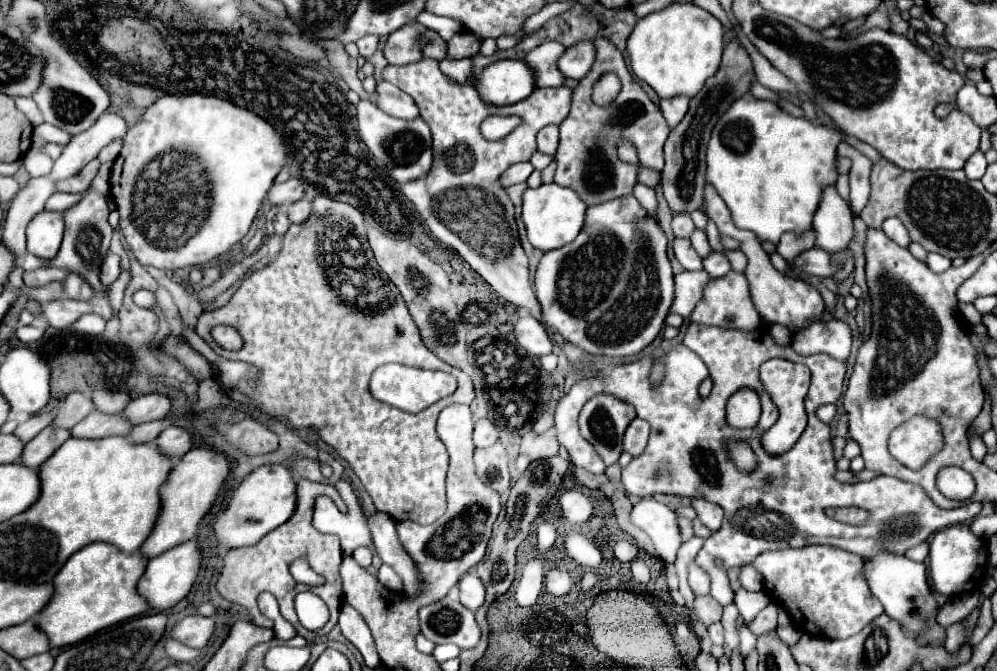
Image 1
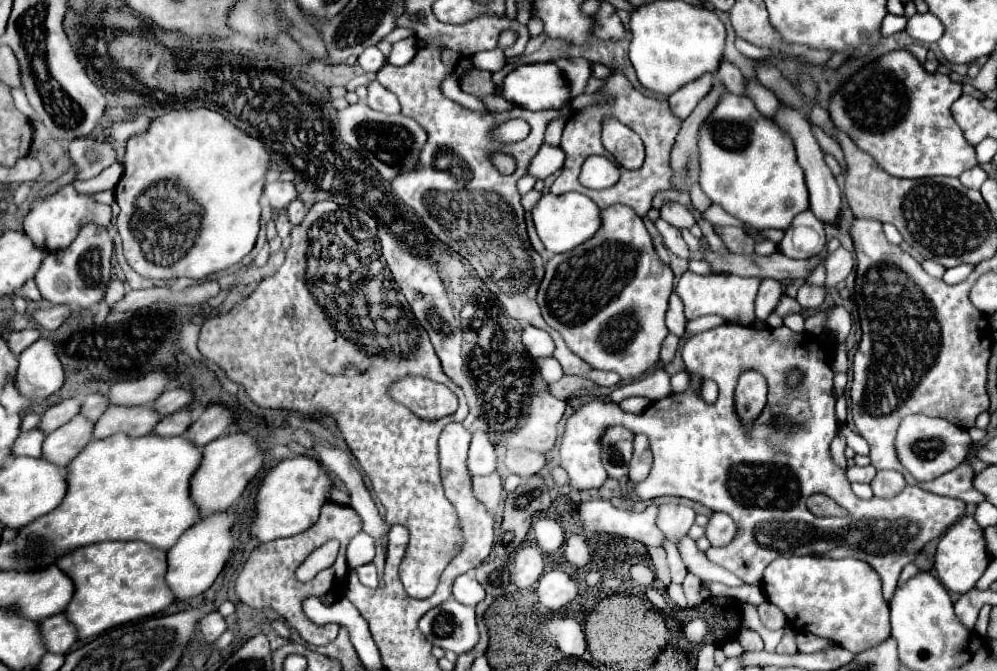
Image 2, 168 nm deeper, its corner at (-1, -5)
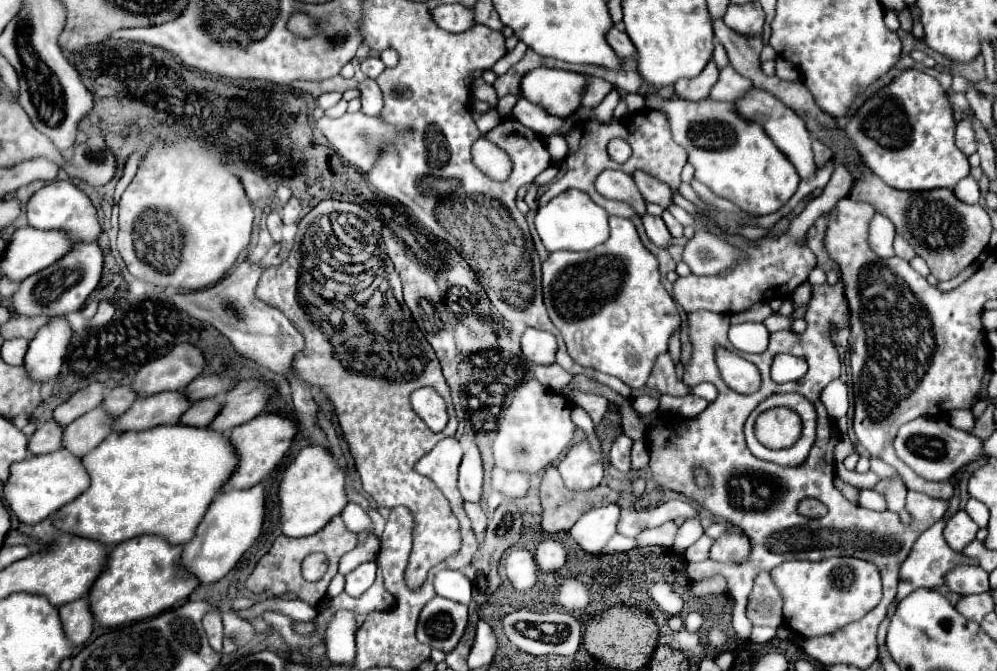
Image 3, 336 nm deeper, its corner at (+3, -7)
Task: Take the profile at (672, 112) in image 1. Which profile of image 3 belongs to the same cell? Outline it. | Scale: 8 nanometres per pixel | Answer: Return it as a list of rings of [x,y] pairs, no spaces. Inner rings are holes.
[[[709,61],[707,67],[697,77],[677,81],[675,95],[679,99],[685,99],[685,101],[701,101],[701,99],[709,97],[709,91],[717,83],[717,79],[719,79],[719,71],[713,65],[713,61]]]

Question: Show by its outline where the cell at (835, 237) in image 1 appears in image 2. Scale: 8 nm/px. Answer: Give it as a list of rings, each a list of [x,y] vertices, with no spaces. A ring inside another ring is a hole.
[[[785,105],[779,107],[779,111],[775,113],[773,121],[793,141],[793,147],[795,147],[795,153],[797,153],[797,163],[805,171],[805,183],[807,183],[807,189],[809,189],[809,207],[811,207],[811,211],[815,213],[815,217],[819,221],[835,223],[837,217],[839,217],[839,207],[841,207],[841,191],[839,191],[839,185],[837,185],[833,173],[829,171],[829,167],[823,161],[823,151],[821,151],[813,131],[811,131],[811,123],[807,119],[803,119],[803,115],[799,111],[795,111],[791,107],[785,107]]]

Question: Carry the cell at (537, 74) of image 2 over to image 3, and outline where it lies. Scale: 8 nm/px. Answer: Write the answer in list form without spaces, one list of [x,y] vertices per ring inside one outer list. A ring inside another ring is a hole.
[[[537,67],[521,81],[521,97],[541,105],[547,113],[569,117],[581,105],[585,77],[573,71]]]

